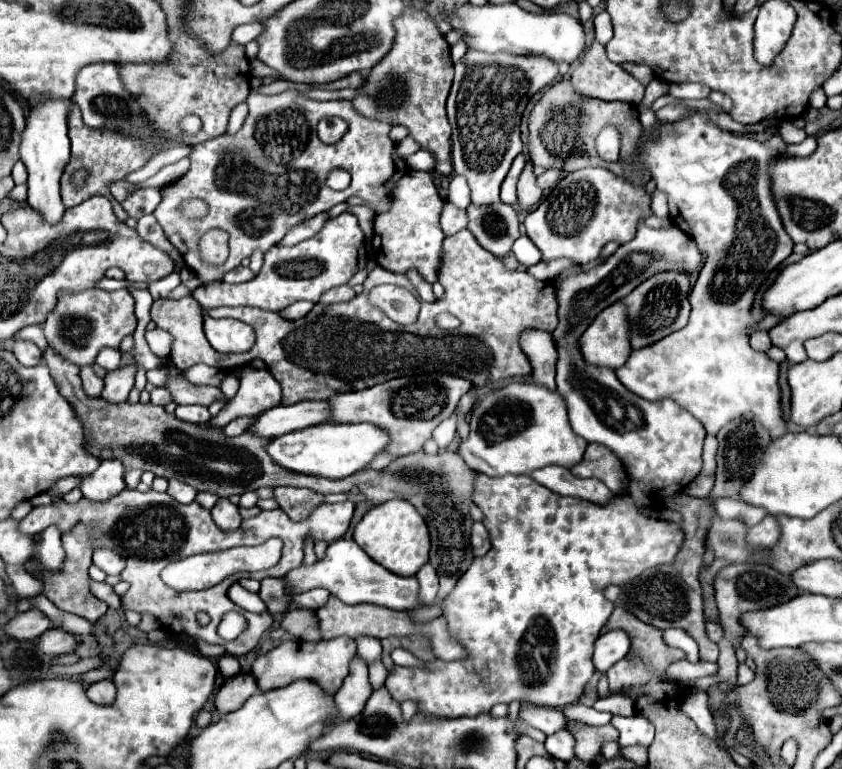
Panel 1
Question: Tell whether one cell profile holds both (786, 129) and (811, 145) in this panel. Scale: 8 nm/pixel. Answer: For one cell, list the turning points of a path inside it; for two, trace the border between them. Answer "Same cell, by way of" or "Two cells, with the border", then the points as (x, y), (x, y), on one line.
Two cells, with the border (788, 145), (798, 145), (799, 143), (802, 143), (808, 136)

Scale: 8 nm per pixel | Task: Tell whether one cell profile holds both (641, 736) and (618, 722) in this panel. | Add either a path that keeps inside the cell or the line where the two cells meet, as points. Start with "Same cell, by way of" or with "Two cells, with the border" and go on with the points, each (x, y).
Same cell, by way of (636, 728)

